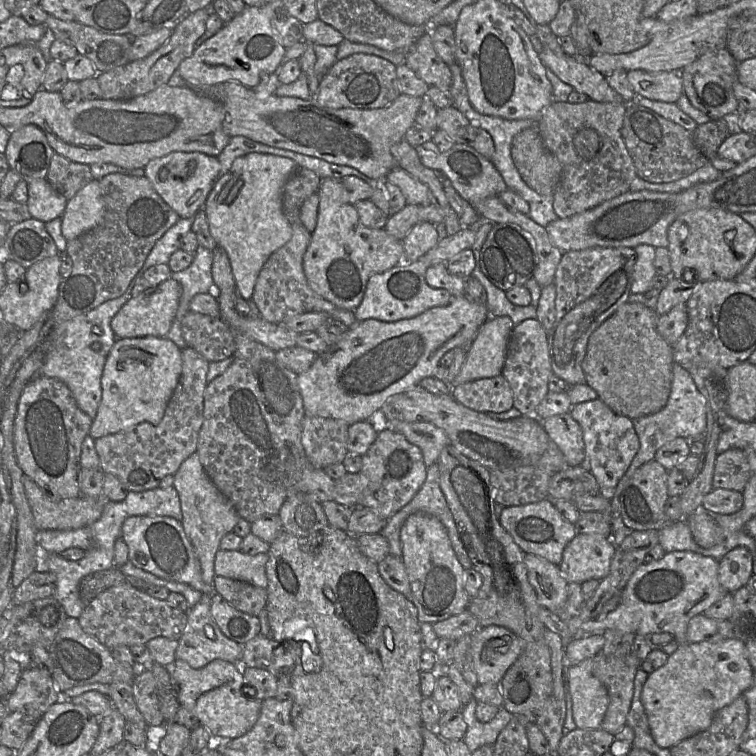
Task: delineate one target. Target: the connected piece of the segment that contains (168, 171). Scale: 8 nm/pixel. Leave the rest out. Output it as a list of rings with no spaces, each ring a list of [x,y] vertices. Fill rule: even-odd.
[[[171,152],[166,156],[152,159],[144,167],[144,173],[163,201],[180,218],[189,218],[203,209],[220,169],[221,165],[218,157],[201,152]]]

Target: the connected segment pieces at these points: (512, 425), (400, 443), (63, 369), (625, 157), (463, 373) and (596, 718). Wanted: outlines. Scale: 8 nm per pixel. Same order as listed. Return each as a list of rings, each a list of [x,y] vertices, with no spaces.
[[[420,385],[390,396],[380,408],[389,420],[424,421],[445,431],[450,443],[466,457],[489,470],[508,471],[521,466],[535,466],[558,473],[570,467],[557,444],[551,440],[538,418],[521,416],[512,420],[497,420],[457,402],[451,395],[433,394]]]
[[[386,428],[380,430],[375,441],[362,456],[360,474],[364,477],[364,489],[358,505],[373,509],[384,519],[390,518],[419,491],[425,482],[427,468],[418,446],[411,444],[401,433]]]
[[[134,281],[118,298],[108,300],[86,314],[79,315],[54,327],[49,335],[46,356],[37,375],[62,381],[70,390],[78,407],[91,419],[102,398],[101,376],[107,356],[117,340],[111,329],[111,320],[132,297]]]
[[[587,100],[583,103],[551,102],[537,119],[537,127],[545,147],[562,166],[560,180],[553,193],[553,209],[558,218],[568,218],[591,209],[628,191],[637,177],[634,163],[622,137],[626,103],[605,103]]]
[[[508,316],[490,317],[469,343],[460,373],[451,387],[502,373],[508,340],[515,324]]]
[[[587,658],[569,668],[568,687],[577,728],[600,728],[609,705],[609,695],[593,674],[593,658]]]

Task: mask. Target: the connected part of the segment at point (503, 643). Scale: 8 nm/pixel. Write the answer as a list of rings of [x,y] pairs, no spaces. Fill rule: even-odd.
[[[505,627],[478,628],[472,634],[471,654],[479,684],[499,684],[523,650],[523,640]]]

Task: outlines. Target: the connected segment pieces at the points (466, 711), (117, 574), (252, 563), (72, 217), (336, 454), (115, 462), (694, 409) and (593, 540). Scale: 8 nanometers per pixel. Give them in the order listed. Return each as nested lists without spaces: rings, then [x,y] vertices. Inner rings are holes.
[[[473,697],[461,709],[463,719],[467,724],[463,741],[472,753],[484,745],[494,745],[501,731],[514,717],[514,714],[507,711],[505,707],[501,707],[490,722],[483,723],[475,715],[477,703]]]
[[[114,566],[84,577],[79,585],[80,597],[83,602],[88,603],[105,589],[125,583],[129,583],[139,590],[148,588],[148,585],[141,580],[125,576],[118,567]]]
[[[221,550],[215,555],[214,571],[218,576],[267,588],[266,564],[268,553],[248,555],[240,551]]]
[[[93,179],[68,200],[61,217],[61,232],[67,241],[92,230],[103,215],[99,180]]]
[[[305,414],[301,443],[307,459],[315,468],[325,469],[342,463],[348,453],[348,427],[342,420]]]
[[[182,349],[181,376],[160,423],[153,425],[142,422],[128,430],[94,440],[100,469],[116,476],[128,492],[158,488],[163,477],[173,476],[182,462],[197,451],[199,431],[203,424],[208,365],[209,362],[194,349]]]
[[[674,363],[672,368],[671,391],[666,405],[656,413],[632,420],[635,432],[639,438],[640,448],[615,488],[613,498],[611,499],[612,517],[617,515],[619,511],[620,495],[627,481],[639,467],[654,459],[660,447],[675,438],[689,438],[705,432],[707,427],[707,402],[697,389],[689,372],[679,364]]]
[[[578,533],[564,548],[559,569],[569,583],[602,580],[609,573],[615,550],[610,538]]]

